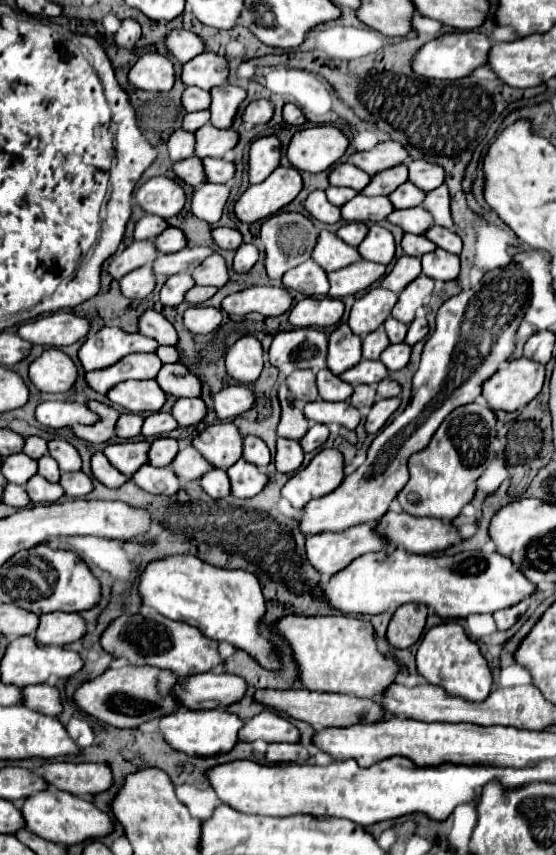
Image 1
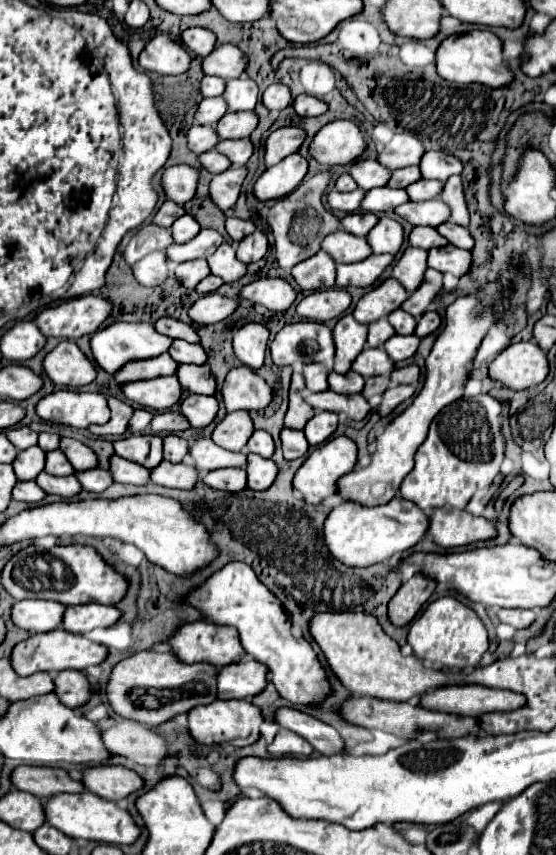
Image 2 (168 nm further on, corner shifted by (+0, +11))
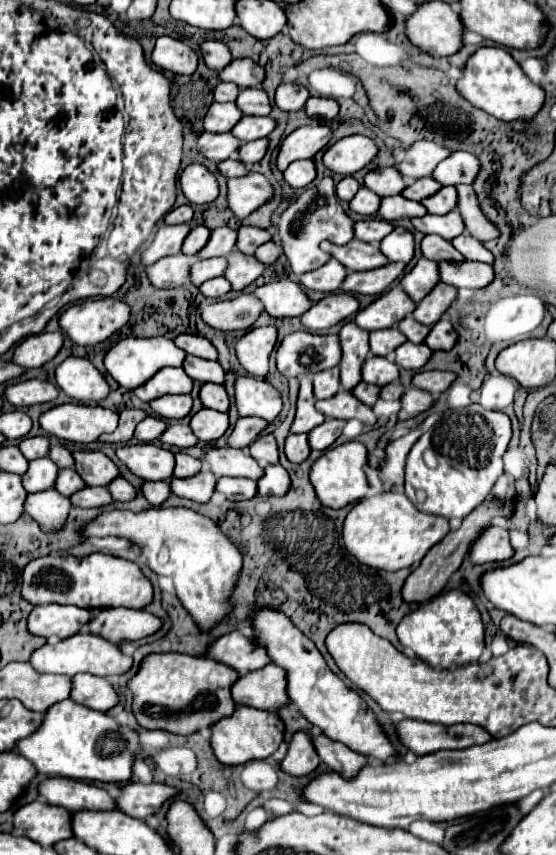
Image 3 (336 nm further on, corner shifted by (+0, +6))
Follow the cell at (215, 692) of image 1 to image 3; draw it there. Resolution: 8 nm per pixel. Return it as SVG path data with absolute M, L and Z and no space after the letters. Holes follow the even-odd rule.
M270 663L258 671L246 673L234 683L232 697L238 705L278 711L284 705L290 705L290 697L286 693L286 671Z

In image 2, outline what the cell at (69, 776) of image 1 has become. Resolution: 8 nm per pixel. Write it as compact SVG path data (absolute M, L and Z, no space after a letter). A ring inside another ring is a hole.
M98 764L84 768L82 784L100 798L122 800L142 788L142 778L122 764Z

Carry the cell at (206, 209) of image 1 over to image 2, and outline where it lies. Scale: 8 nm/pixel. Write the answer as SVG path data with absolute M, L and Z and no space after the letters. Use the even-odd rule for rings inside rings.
M230 166L226 172L216 174L210 182L210 200L220 208L228 210L236 204L236 198L240 194L242 182L246 178L246 168L244 166Z

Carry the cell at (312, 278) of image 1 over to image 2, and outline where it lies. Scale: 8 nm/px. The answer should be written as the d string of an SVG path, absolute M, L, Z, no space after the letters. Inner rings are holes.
M318 250L314 256L292 268L292 278L302 290L328 290L334 286L336 262L324 250Z

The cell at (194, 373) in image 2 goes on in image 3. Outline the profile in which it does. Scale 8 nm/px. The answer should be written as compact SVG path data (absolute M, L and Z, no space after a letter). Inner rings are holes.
M204 383L202 389L200 389L200 399L202 399L204 407L214 409L214 411L228 413L228 409L230 409L230 399L228 399L228 393L222 385Z

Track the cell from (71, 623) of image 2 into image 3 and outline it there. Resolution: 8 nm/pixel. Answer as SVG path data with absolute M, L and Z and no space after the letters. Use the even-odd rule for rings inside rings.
M128 607L100 609L90 619L90 631L108 641L138 641L160 631L162 619L144 611Z

